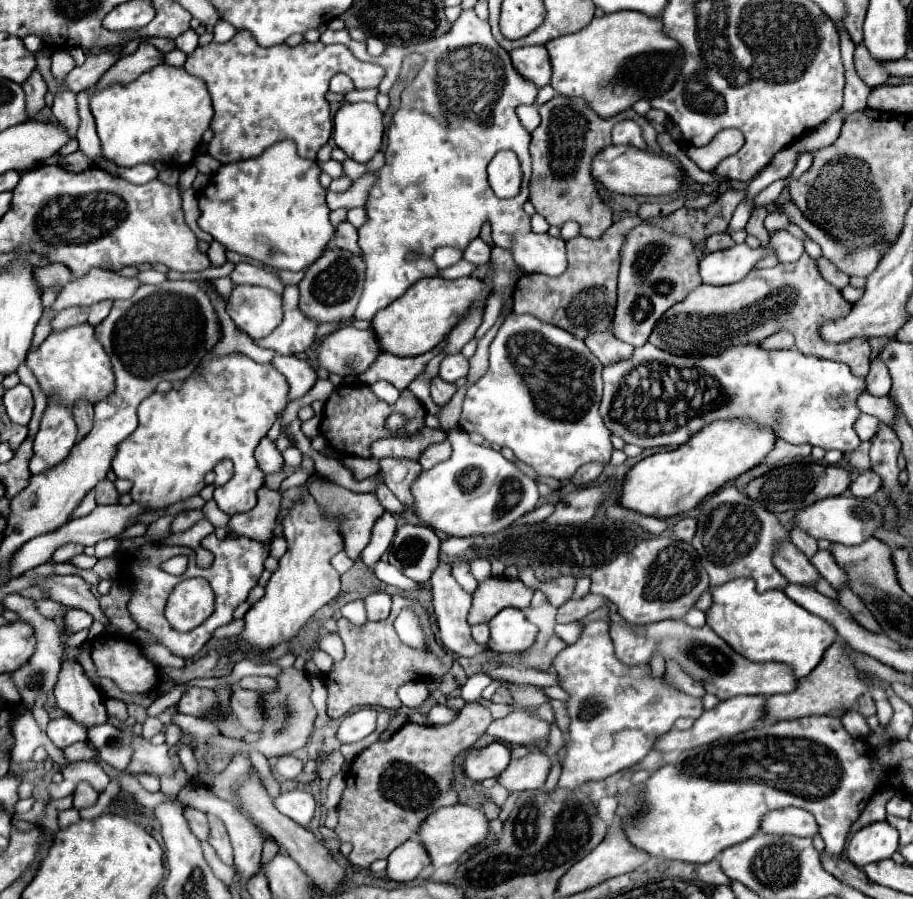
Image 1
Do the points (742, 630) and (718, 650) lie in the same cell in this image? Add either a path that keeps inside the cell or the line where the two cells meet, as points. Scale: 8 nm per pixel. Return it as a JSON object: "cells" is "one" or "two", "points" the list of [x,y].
{"cells":"two","points":[[706,624],[718,637],[724,639],[737,654],[756,663],[784,663],[785,666],[789,666],[792,670],[793,678],[797,680]]}

